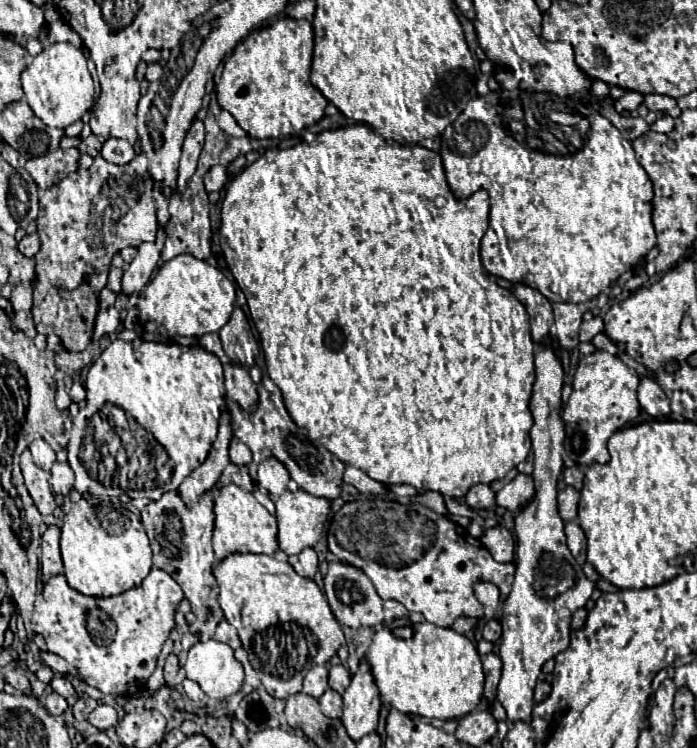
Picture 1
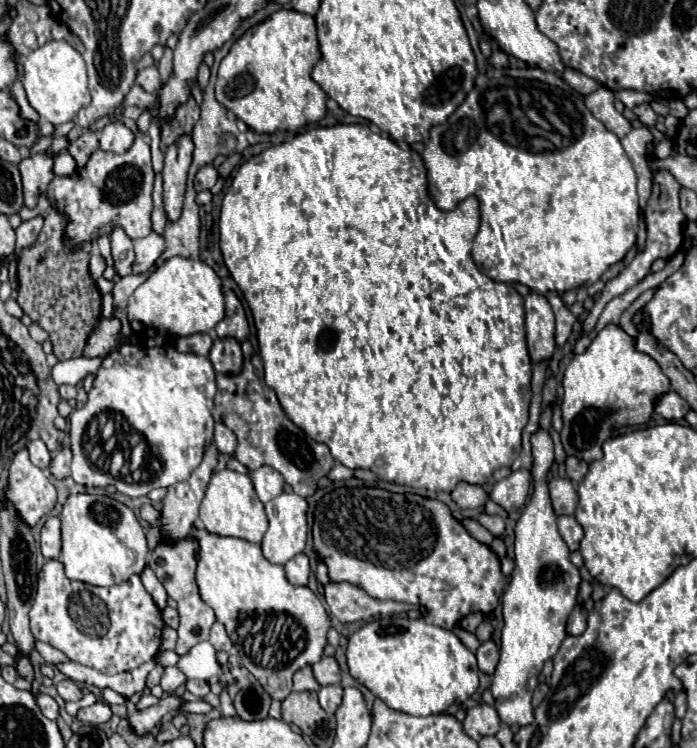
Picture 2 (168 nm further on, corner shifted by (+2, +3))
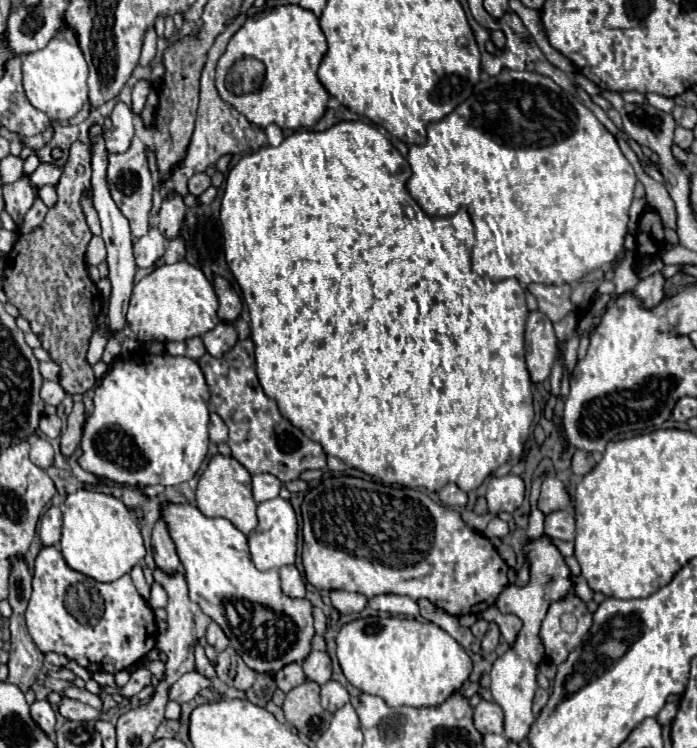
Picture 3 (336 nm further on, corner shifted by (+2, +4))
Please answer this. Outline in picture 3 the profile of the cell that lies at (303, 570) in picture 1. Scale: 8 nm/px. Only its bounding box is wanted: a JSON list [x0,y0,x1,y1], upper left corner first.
[280,564,306,598]

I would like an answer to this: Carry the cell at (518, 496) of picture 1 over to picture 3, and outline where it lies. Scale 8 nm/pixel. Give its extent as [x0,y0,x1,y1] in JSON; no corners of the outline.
[486,474,524,514]

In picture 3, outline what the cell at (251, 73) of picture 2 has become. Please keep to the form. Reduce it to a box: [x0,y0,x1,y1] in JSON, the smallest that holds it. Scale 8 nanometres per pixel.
[216,4,330,128]

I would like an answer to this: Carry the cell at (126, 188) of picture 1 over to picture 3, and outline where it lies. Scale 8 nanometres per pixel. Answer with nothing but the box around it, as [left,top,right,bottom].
[106,138,154,238]

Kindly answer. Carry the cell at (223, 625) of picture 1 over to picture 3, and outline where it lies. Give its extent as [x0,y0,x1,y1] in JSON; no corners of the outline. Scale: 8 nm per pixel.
[206,622,228,652]

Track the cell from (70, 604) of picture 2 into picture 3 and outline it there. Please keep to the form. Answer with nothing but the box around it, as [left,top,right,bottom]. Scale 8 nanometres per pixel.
[26,548,158,672]

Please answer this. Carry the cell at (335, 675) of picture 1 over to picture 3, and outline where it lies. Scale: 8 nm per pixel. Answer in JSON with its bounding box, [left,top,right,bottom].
[302,650,332,684]

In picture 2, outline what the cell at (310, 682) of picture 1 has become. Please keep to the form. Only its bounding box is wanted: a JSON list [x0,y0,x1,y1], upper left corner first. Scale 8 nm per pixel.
[292,665,320,691]

